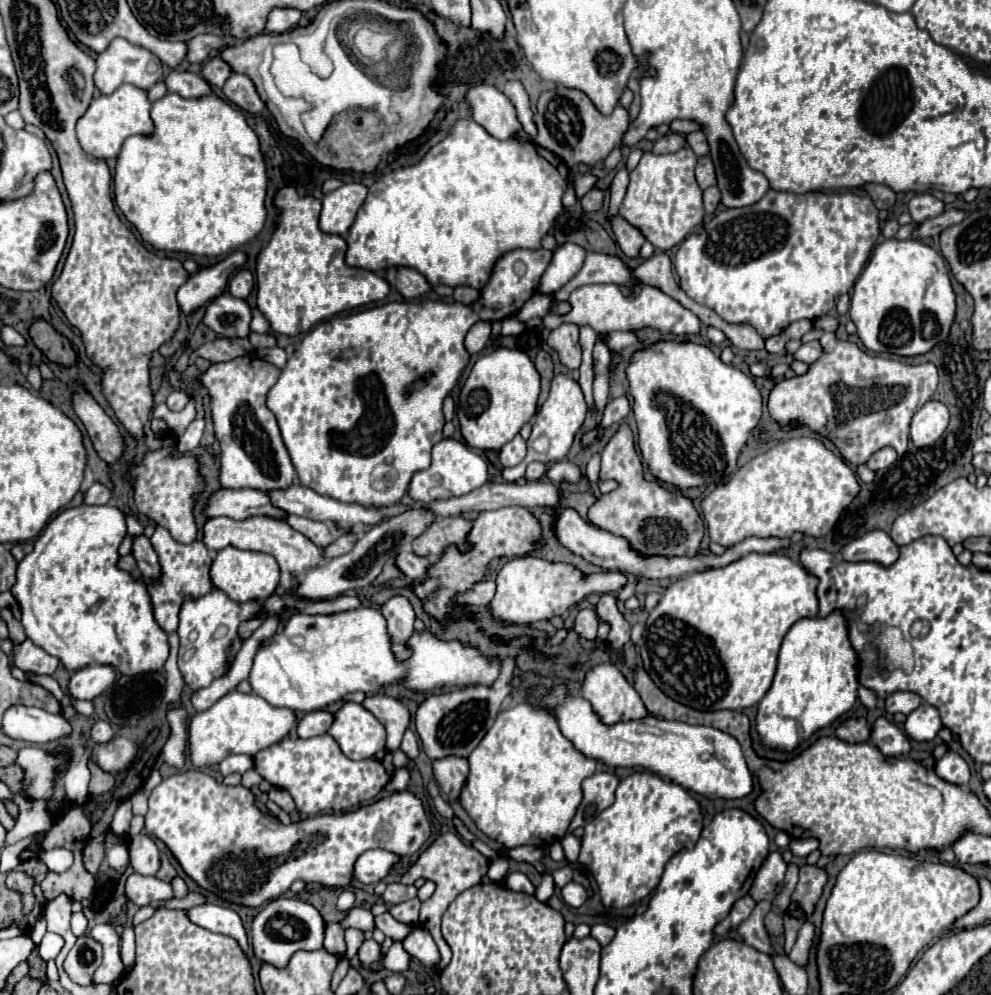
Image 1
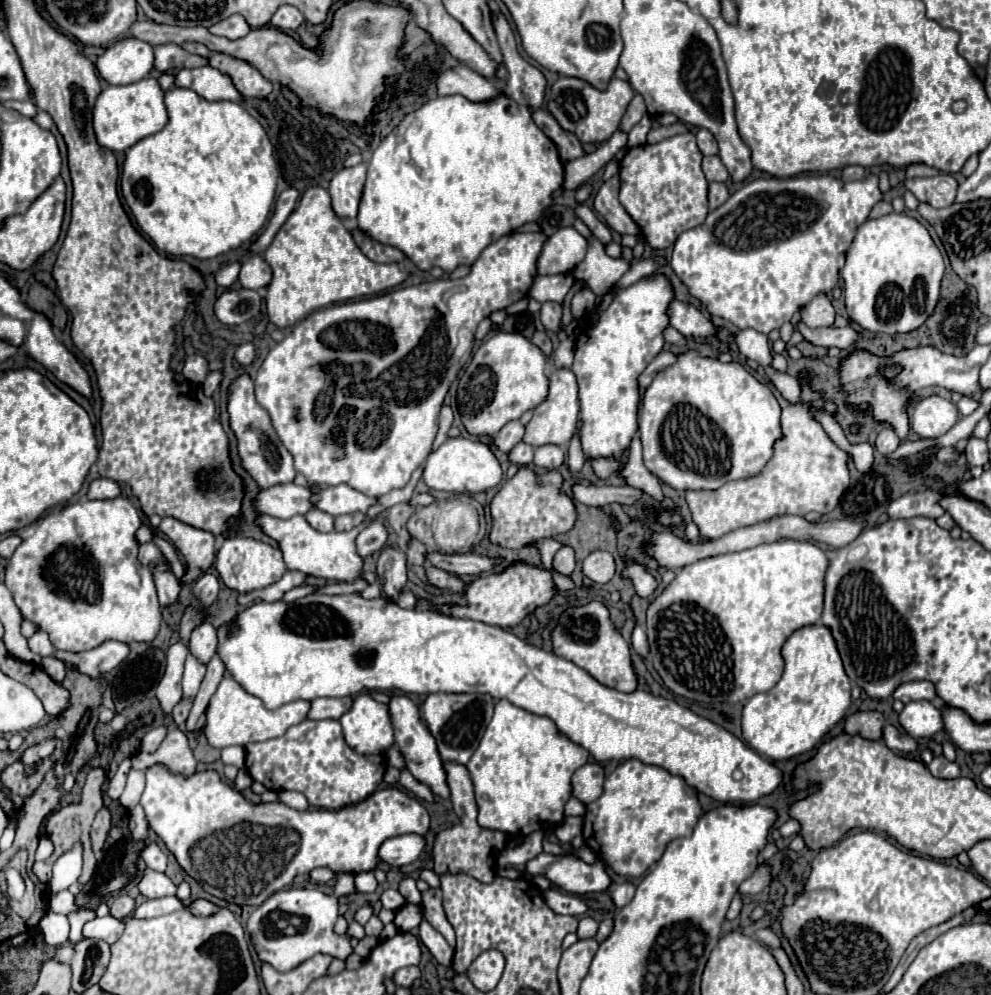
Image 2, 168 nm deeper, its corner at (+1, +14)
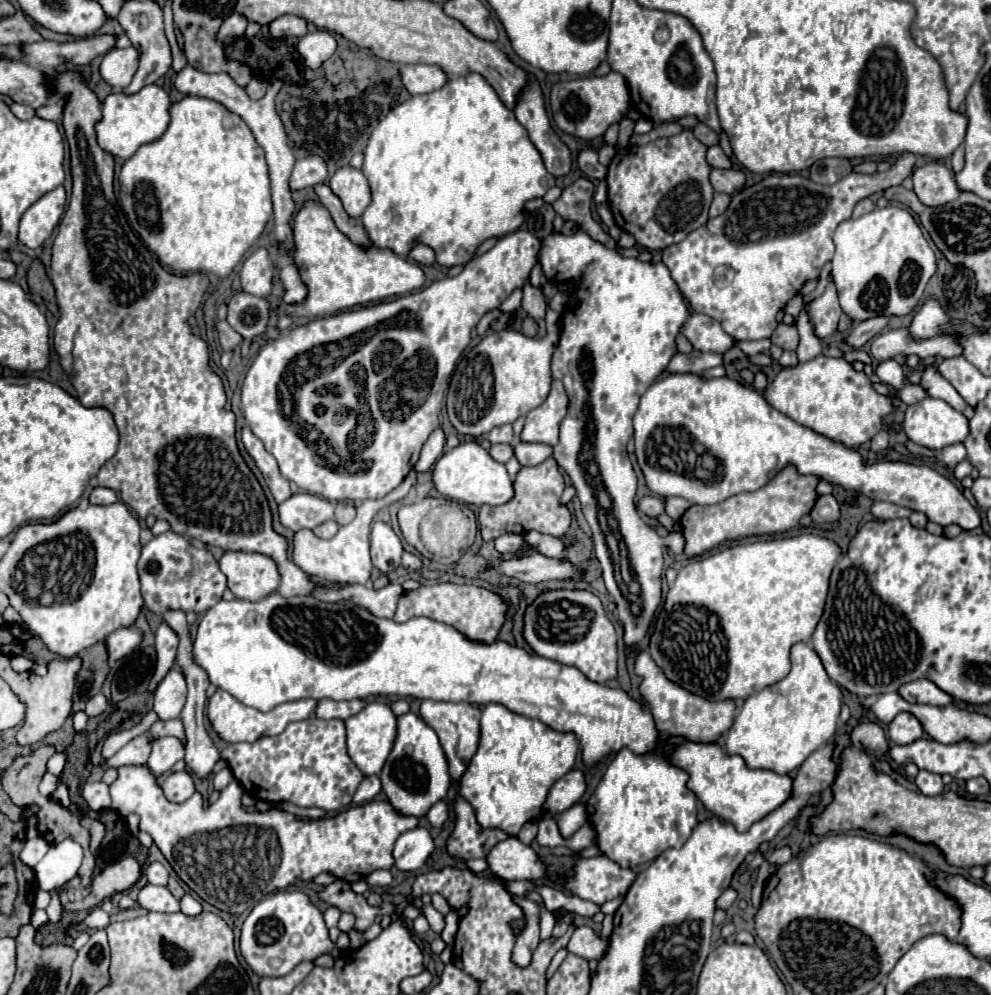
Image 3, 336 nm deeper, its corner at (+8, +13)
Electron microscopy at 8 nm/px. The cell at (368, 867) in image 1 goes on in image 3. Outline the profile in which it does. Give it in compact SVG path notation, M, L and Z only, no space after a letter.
M415 827L403 833L393 849L395 867L401 871L415 871L425 865L429 855L433 853L435 843L425 827Z

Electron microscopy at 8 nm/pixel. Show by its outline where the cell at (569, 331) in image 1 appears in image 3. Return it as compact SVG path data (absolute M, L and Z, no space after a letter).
M525 283L523 285L523 301L521 301L521 307L533 317L533 319L543 319L545 317L545 299L543 299L543 293L539 287L533 287L531 283Z

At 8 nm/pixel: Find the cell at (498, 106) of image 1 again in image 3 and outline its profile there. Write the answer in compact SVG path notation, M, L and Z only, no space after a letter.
M403 65L399 67L399 77L411 95L431 93L431 89L447 83L447 75L435 65Z

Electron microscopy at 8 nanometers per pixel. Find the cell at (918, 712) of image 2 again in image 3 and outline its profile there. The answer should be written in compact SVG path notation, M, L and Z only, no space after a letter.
M899 713L889 725L889 741L893 745L909 745L923 735L923 727L911 713Z

